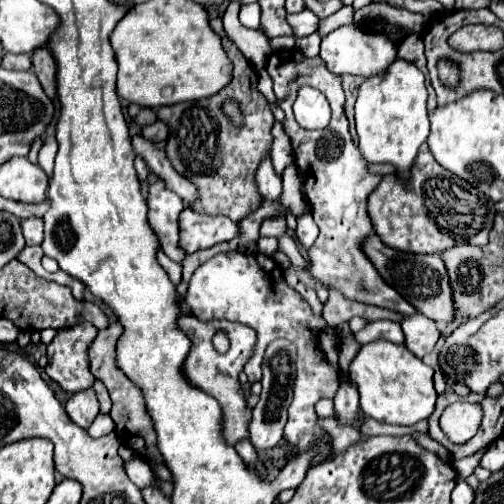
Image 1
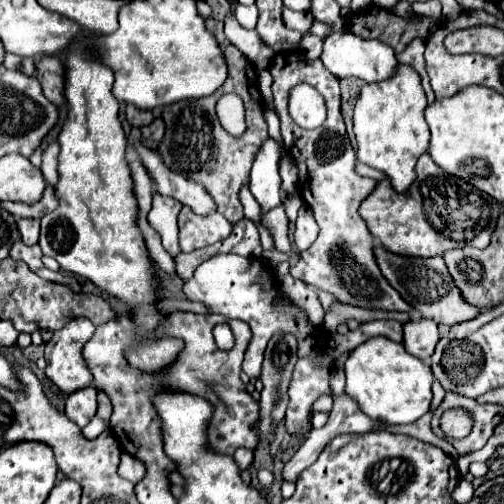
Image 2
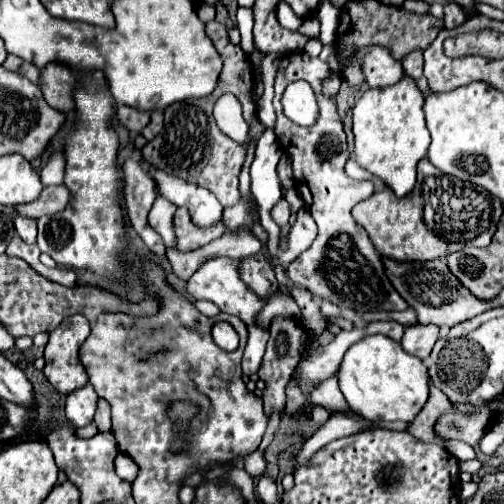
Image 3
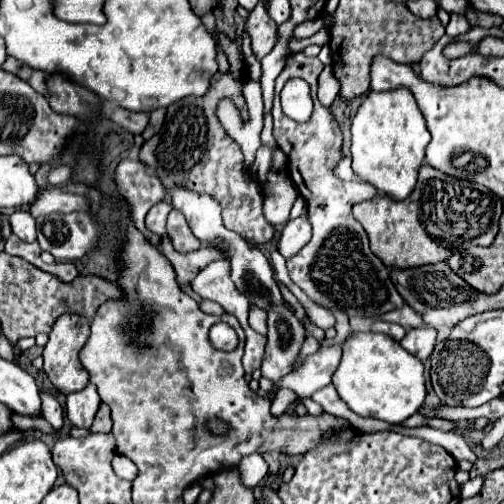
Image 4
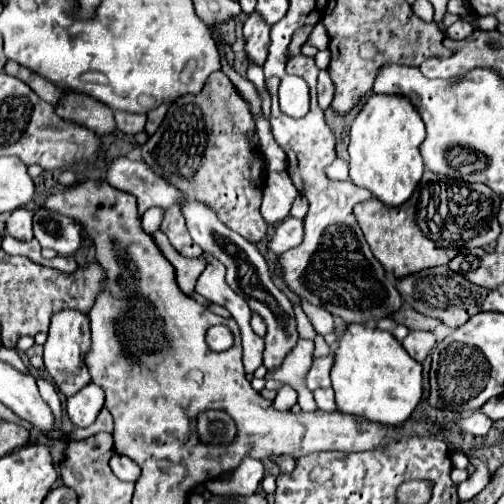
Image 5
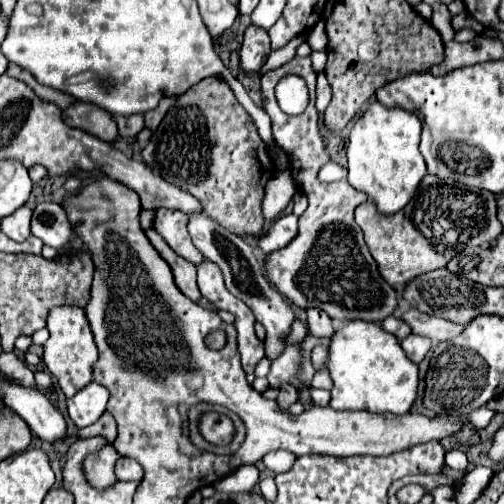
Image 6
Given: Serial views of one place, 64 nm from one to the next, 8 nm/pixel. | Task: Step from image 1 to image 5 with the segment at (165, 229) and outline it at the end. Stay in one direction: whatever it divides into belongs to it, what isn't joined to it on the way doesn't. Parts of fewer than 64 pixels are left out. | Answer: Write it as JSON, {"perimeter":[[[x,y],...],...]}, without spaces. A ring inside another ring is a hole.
{"perimeter":[[[150,208],[150,210],[146,210],[141,217],[141,225],[144,228],[144,232],[148,232],[148,234],[152,234],[152,232],[156,232],[158,228],[160,228],[160,220],[162,220],[162,208]]]}

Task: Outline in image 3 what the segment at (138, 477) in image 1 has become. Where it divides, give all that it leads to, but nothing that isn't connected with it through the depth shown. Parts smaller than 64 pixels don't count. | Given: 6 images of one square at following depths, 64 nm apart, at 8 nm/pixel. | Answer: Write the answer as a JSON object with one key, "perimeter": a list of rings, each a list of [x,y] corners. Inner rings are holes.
{"perimeter":[[[118,454],[116,460],[114,460],[114,464],[116,464],[116,474],[118,474],[120,478],[132,482],[132,480],[138,476],[138,466],[134,464],[132,458],[128,458],[128,456],[124,456],[124,454]]]}

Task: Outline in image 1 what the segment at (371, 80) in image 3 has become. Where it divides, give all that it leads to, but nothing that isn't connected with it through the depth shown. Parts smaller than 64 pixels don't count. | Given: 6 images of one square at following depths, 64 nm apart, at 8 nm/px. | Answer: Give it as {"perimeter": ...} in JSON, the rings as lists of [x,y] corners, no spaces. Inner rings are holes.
{"perimeter":[[[348,24],[348,26],[336,28],[334,32],[322,38],[322,58],[326,68],[332,74],[338,74],[338,76],[354,74],[354,76],[372,78],[372,76],[384,74],[390,68],[390,64],[396,60],[396,46],[392,40],[388,40],[382,34],[374,36],[372,32],[364,32],[356,24]]]}

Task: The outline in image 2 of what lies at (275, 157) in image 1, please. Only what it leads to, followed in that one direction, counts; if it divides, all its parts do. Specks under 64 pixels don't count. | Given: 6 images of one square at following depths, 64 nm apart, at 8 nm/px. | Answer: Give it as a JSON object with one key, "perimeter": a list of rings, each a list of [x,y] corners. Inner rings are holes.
{"perimeter":[[[266,102],[266,110],[264,110],[264,118],[266,118],[266,124],[268,124],[268,130],[270,130],[270,136],[278,142],[278,144],[282,144],[282,140],[280,140],[280,122],[278,122],[278,116],[276,116],[276,112],[272,112],[270,110],[270,106],[268,106],[268,102]]]}

